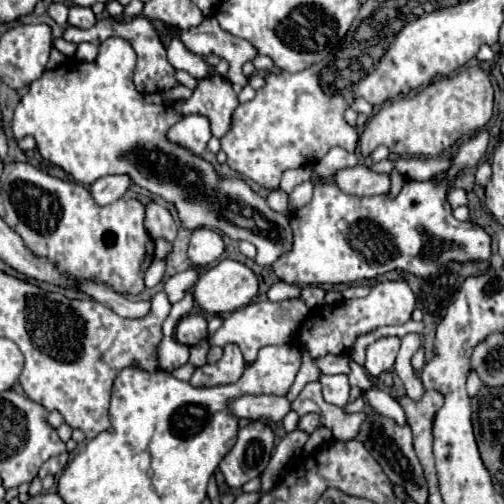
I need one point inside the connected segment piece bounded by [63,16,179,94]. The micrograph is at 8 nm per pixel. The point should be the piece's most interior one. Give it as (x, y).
(153, 73)

